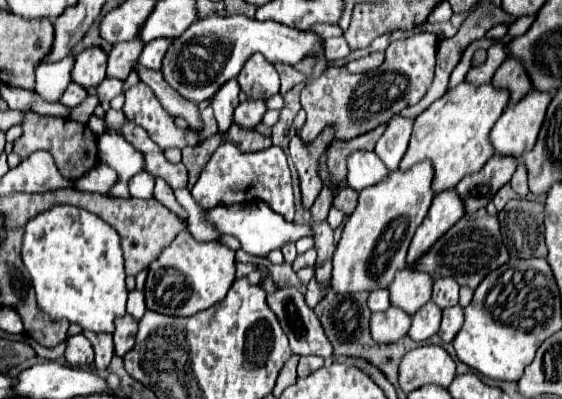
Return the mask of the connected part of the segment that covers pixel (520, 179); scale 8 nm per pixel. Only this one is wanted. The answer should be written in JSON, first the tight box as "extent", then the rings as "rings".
{"extent":[510,164,528,198],"rings":[[[520,164],[520,166],[518,166],[518,170],[514,172],[514,176],[512,176],[510,184],[512,184],[512,190],[514,190],[514,192],[516,192],[520,198],[524,198],[524,196],[528,194],[528,182],[526,182],[526,166],[524,166],[524,164]]]}

